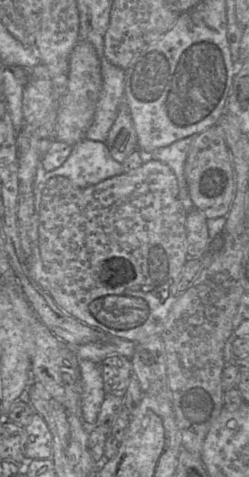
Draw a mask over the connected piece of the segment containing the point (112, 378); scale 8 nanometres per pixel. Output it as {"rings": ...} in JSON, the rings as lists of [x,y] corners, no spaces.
{"rings":[[[124,356],[108,357],[101,364],[104,391],[107,395],[123,395],[132,376],[131,361]]]}

